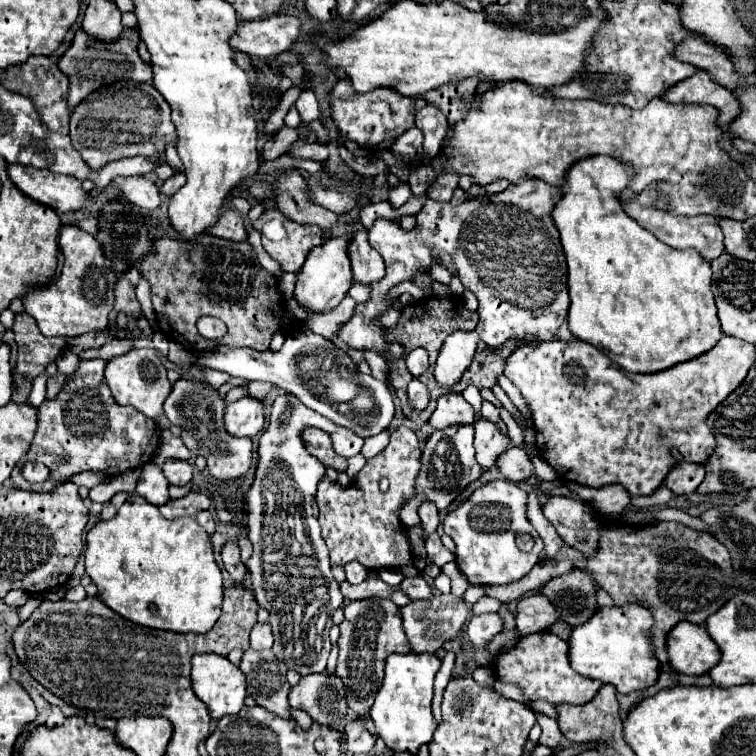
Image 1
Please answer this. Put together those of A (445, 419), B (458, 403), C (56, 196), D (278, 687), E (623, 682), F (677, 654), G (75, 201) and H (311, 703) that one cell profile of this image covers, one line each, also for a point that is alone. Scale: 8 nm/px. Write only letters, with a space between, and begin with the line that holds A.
A B
C G
D
E
F
H

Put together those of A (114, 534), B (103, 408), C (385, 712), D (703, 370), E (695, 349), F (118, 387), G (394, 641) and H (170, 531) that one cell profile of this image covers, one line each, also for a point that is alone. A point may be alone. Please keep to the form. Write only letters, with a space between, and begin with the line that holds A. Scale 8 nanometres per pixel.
A H
B
C
D
E
F
G

